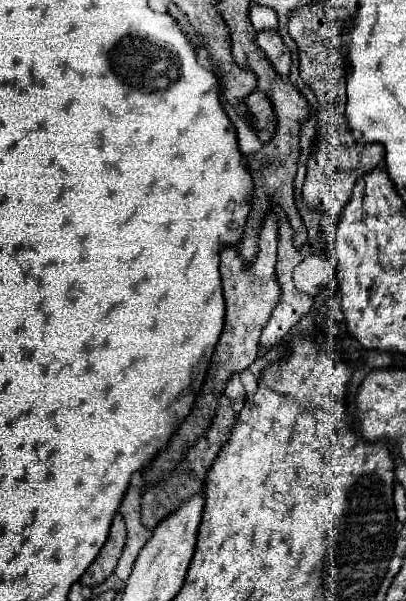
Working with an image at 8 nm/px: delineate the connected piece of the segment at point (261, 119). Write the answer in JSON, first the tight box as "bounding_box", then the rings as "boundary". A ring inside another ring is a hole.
{"bounding_box":[245,91,277,141],"boundary":[[[255,91],[245,99],[245,105],[253,113],[253,125],[257,129],[259,141],[269,141],[271,135],[275,135],[275,125],[277,125],[277,117],[269,97],[263,91]]]}

